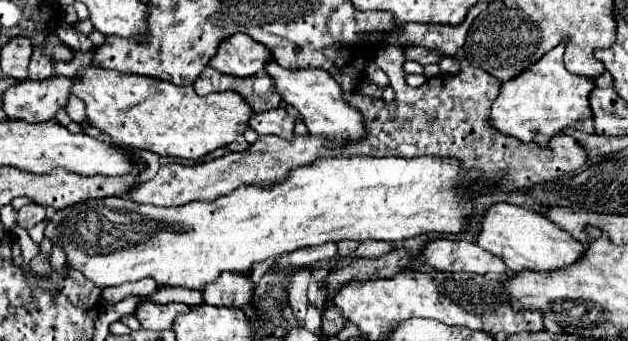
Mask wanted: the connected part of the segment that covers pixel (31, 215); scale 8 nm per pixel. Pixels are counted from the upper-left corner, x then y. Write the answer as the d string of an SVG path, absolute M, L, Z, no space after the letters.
M29 203L25 207L19 209L19 225L25 229L35 227L37 223L45 221L47 217L47 207L45 205L37 205L37 203Z

